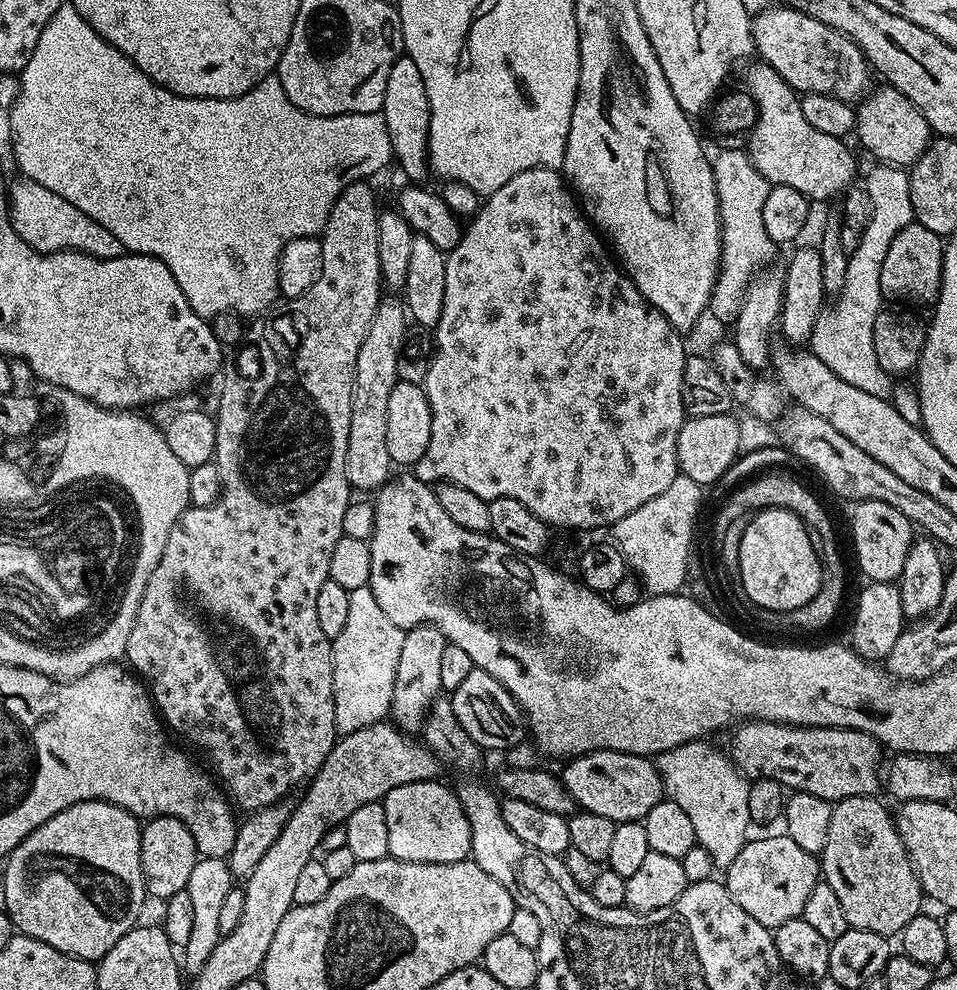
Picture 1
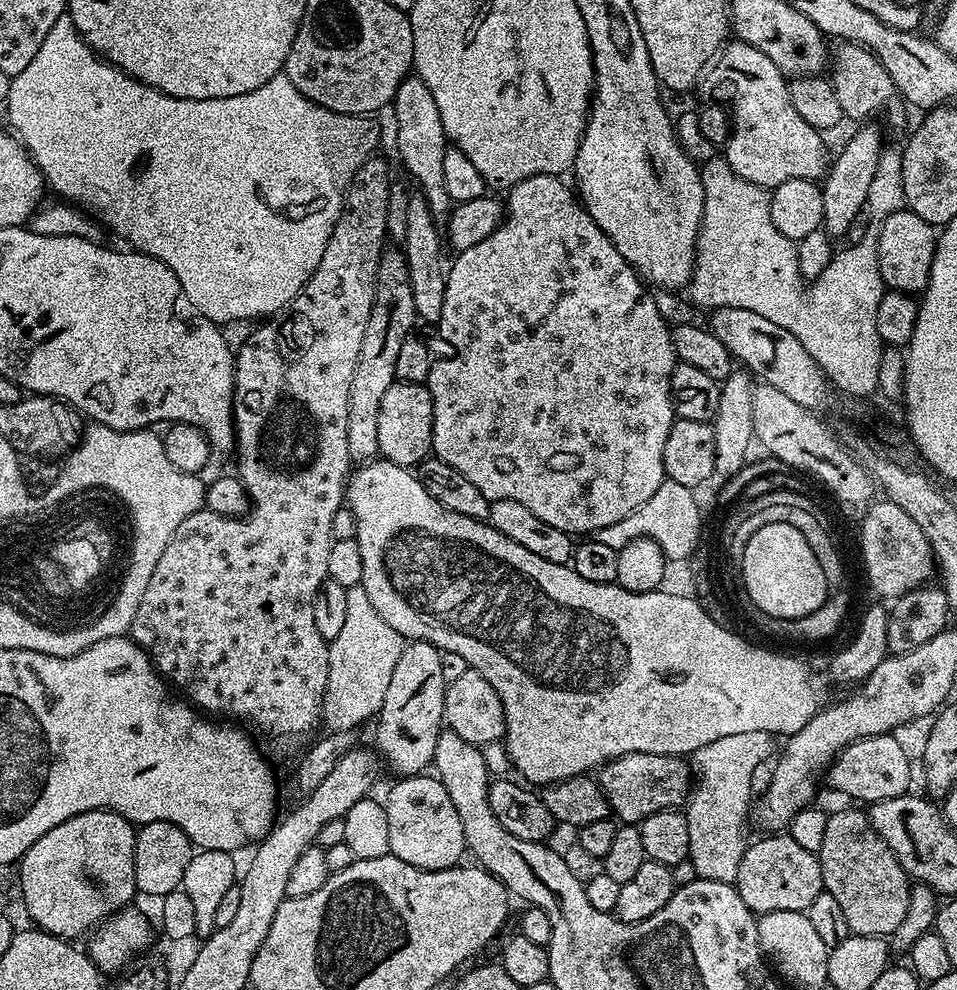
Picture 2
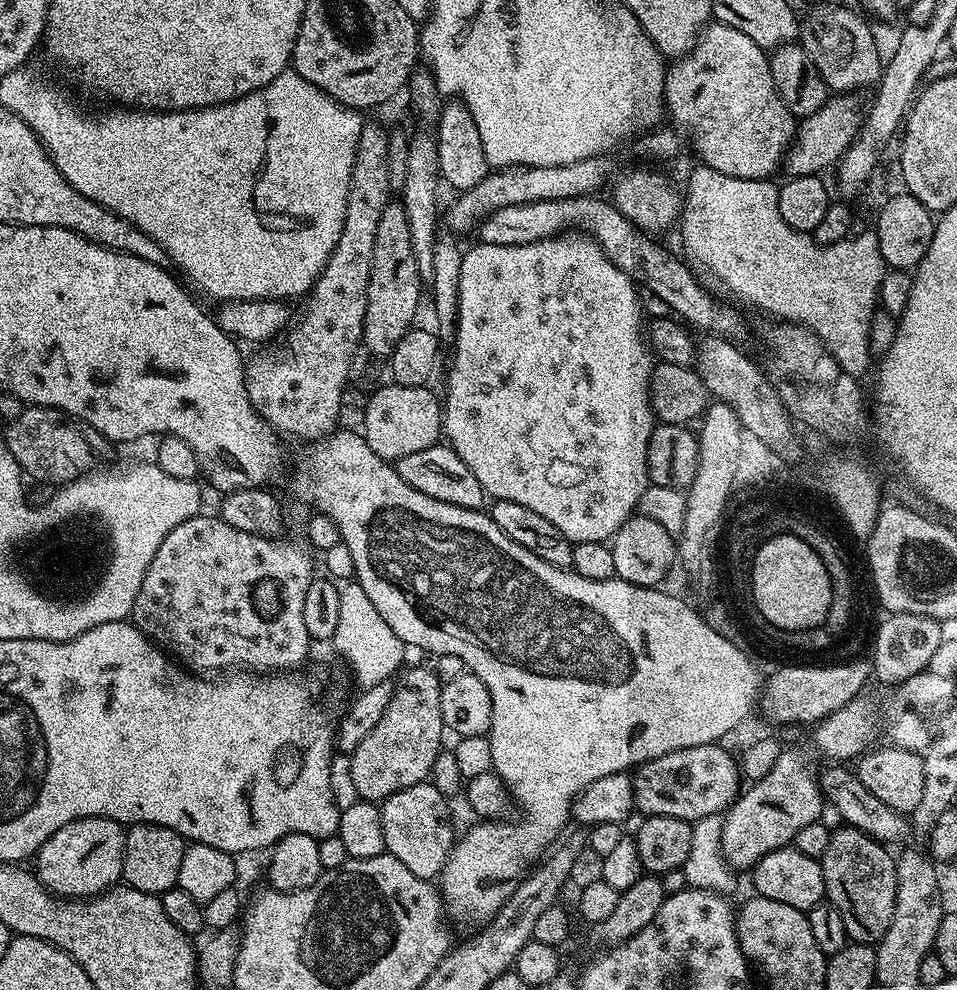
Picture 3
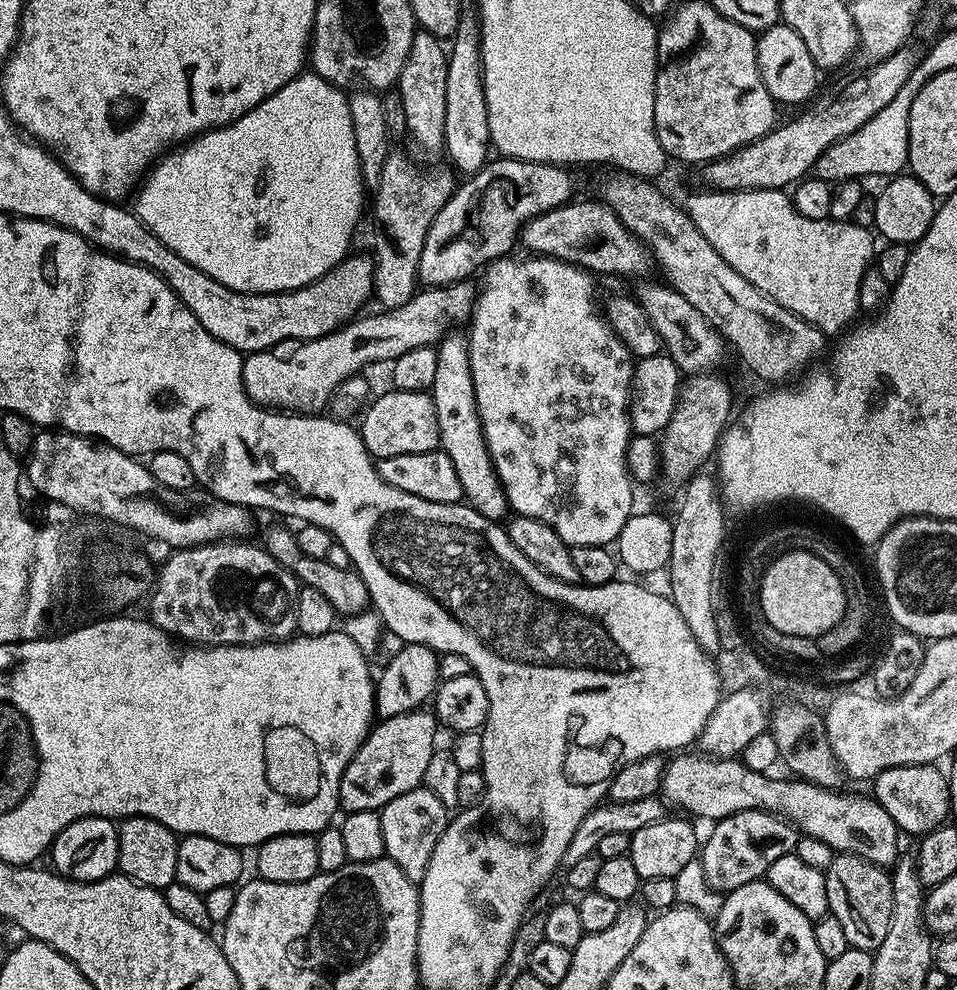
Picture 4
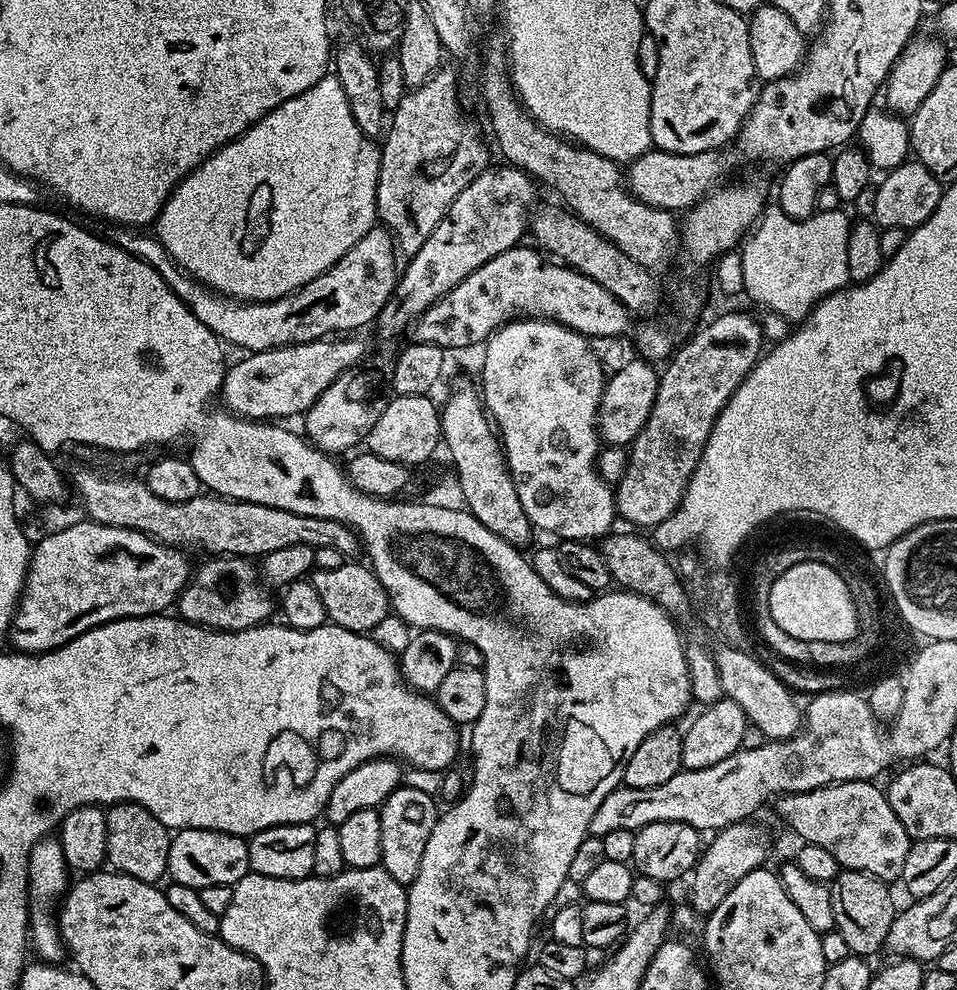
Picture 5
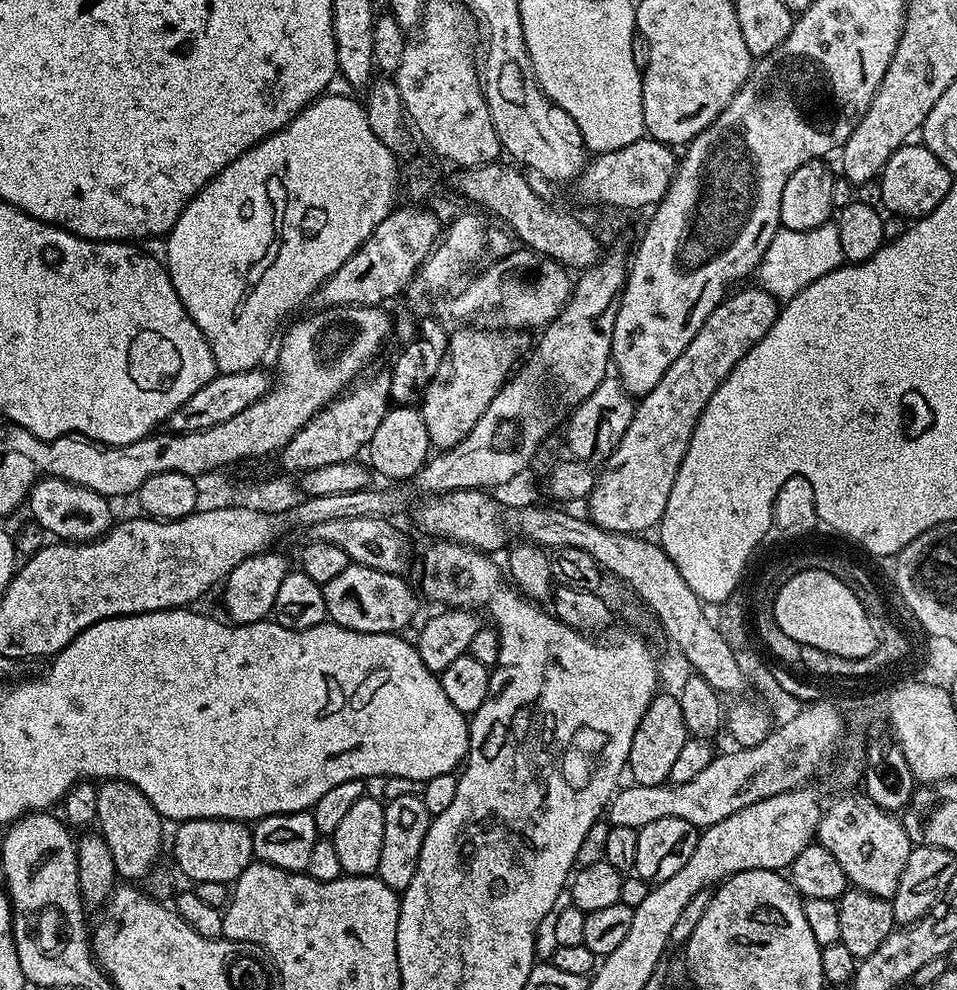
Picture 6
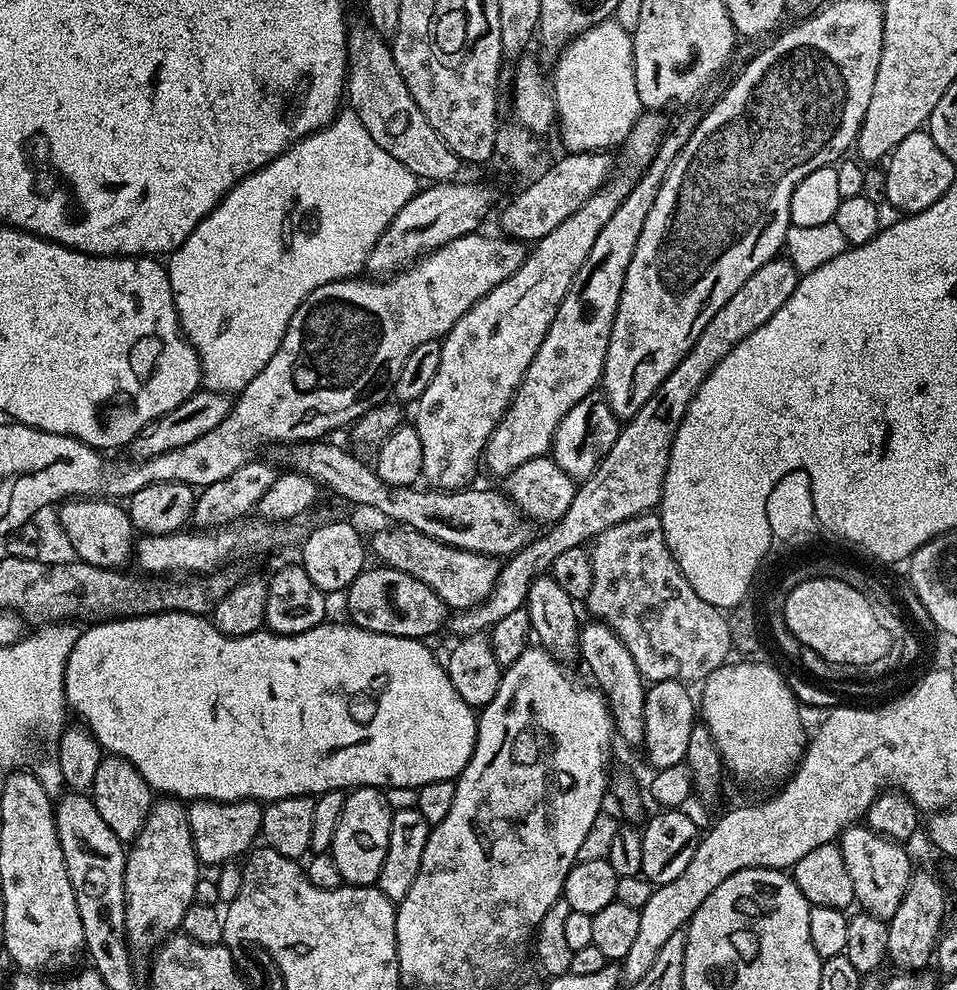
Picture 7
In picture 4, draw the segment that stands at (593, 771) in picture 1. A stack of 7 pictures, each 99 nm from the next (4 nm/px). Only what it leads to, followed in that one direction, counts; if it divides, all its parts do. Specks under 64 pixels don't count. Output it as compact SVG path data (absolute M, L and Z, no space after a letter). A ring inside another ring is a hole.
M688 754L673 755L665 763L659 795L665 805L671 806L673 804L674 807L681 808L684 811L681 813L687 814L689 817L701 816L702 819L708 820L707 822L715 822L732 816L735 812L759 808L765 812L772 812L775 816L781 816L805 836L822 838L822 842L826 842L826 846L830 846L833 853L836 854L851 852L852 855L866 858L885 870L891 869L896 863L897 857L901 855L900 839L902 839L902 833L896 827L894 818L890 818L890 814L886 814L884 807L871 795L859 796L856 792L848 792L849 790L823 788L817 784L811 784L809 780L799 778L775 780L775 775L750 770L736 758L717 758L703 754L684 755Z

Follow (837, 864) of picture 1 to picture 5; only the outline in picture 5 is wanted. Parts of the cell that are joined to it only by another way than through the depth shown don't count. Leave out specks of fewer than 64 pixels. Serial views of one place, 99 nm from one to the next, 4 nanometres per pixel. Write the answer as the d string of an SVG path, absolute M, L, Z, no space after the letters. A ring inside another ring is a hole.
M841 870L830 885L830 903L834 905L835 931L846 938L849 953L861 958L872 958L879 948L885 947L884 939L898 911L898 904L888 893L889 885L865 872Z

